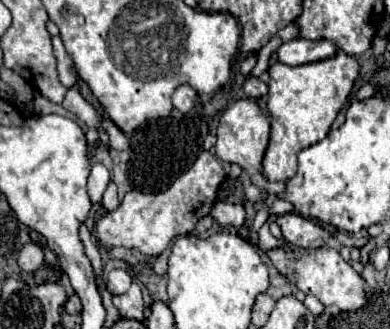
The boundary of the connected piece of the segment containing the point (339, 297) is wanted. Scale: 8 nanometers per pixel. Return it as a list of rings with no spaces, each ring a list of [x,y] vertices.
[[[317,248],[317,250],[301,250],[301,252],[287,252],[287,250],[271,250],[267,252],[269,260],[281,272],[287,276],[291,284],[295,284],[305,294],[311,294],[319,298],[325,306],[337,306],[339,310],[359,310],[367,304],[367,292],[365,292],[365,280],[361,274],[357,274],[349,262],[341,258],[337,250],[331,248]]]

